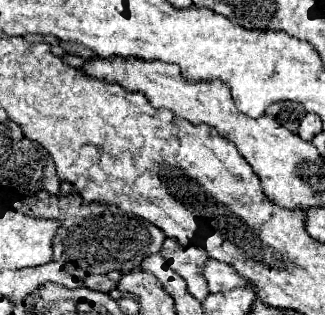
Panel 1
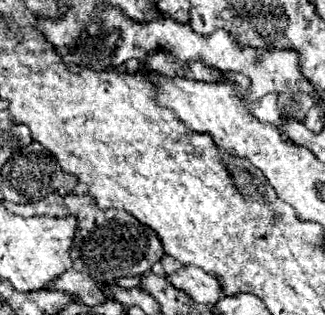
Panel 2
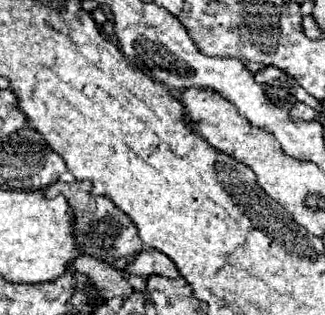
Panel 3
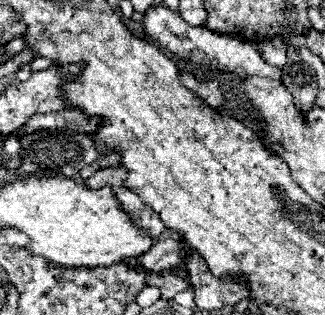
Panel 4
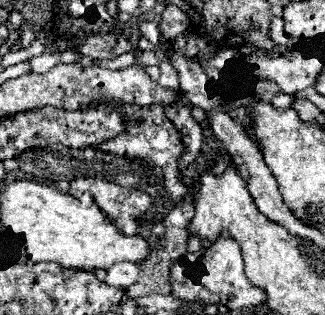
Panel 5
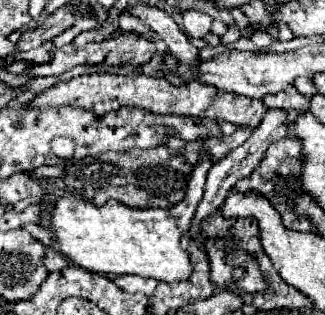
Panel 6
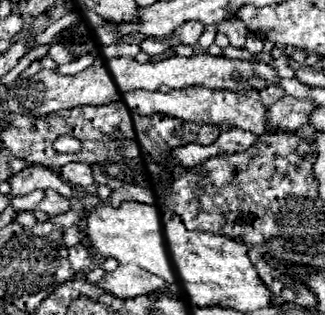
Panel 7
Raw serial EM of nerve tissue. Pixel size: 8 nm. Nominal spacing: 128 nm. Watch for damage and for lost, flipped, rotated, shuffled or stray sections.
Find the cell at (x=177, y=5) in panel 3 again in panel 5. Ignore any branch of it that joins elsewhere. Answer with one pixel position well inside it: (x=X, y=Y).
(x=174, y=23)

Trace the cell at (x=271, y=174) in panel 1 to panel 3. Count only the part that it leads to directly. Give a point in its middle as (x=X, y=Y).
(x=312, y=199)

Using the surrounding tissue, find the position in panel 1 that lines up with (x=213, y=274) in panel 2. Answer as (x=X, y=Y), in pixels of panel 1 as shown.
(x=211, y=268)

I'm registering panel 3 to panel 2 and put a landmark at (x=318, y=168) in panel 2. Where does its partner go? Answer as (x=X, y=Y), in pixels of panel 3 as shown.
(x=301, y=165)

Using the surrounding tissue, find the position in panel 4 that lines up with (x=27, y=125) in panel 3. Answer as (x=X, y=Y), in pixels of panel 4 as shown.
(x=51, y=116)

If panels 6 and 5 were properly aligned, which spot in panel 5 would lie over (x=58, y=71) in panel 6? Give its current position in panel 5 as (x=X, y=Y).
(x=42, y=63)

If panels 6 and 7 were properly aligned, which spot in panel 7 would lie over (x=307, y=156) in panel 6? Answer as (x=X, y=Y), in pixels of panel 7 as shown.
(x=296, y=160)

